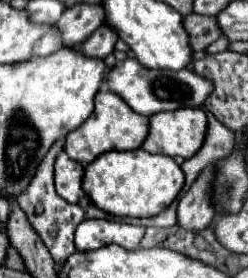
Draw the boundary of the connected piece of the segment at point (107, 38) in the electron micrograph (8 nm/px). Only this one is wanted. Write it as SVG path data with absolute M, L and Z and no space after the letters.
M103 24L103 26L99 26L99 28L81 44L81 52L87 54L87 56L105 58L107 54L113 52L117 40L119 40L117 32L115 32L111 26Z

